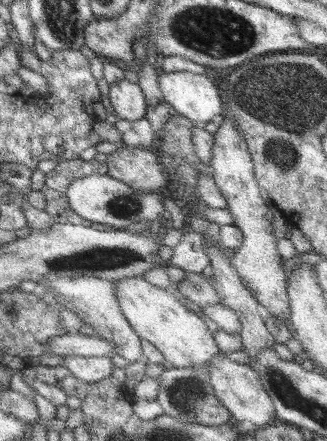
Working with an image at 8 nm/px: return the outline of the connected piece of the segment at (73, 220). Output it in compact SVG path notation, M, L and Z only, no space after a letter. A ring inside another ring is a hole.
M79 159L71 161L62 161L45 175L46 180L41 192L46 198L45 211L51 214L51 217L58 224L67 222L73 225L91 225L84 217L81 217L71 206L68 200L68 187L70 183L84 177L108 173L108 165L100 163L97 160L84 161Z

